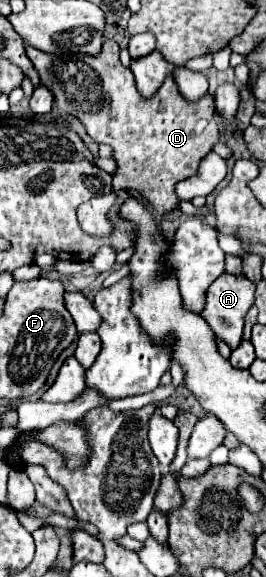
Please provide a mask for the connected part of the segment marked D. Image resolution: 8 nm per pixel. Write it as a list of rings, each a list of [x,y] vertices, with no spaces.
[[[104,40],[102,42],[102,52],[98,56],[90,54],[74,54],[74,58],[60,56],[60,54],[46,54],[40,52],[32,46],[26,46],[26,54],[32,60],[34,68],[38,70],[40,84],[48,86],[48,90],[54,94],[56,106],[66,112],[76,116],[84,126],[90,138],[98,144],[110,144],[114,148],[114,160],[118,162],[118,172],[112,182],[112,192],[104,194],[102,198],[92,198],[78,210],[78,222],[82,230],[90,236],[110,236],[114,232],[112,222],[108,220],[108,210],[116,202],[116,192],[118,190],[130,190],[130,192],[140,192],[158,214],[166,214],[178,206],[174,186],[176,182],[182,182],[196,174],[200,160],[212,150],[212,146],[218,142],[220,132],[218,124],[214,120],[214,100],[212,96],[204,96],[198,102],[188,102],[180,92],[172,76],[166,78],[164,86],[154,94],[152,100],[146,100],[138,94],[134,76],[130,68],[126,68],[120,62],[120,46],[114,40]]]

